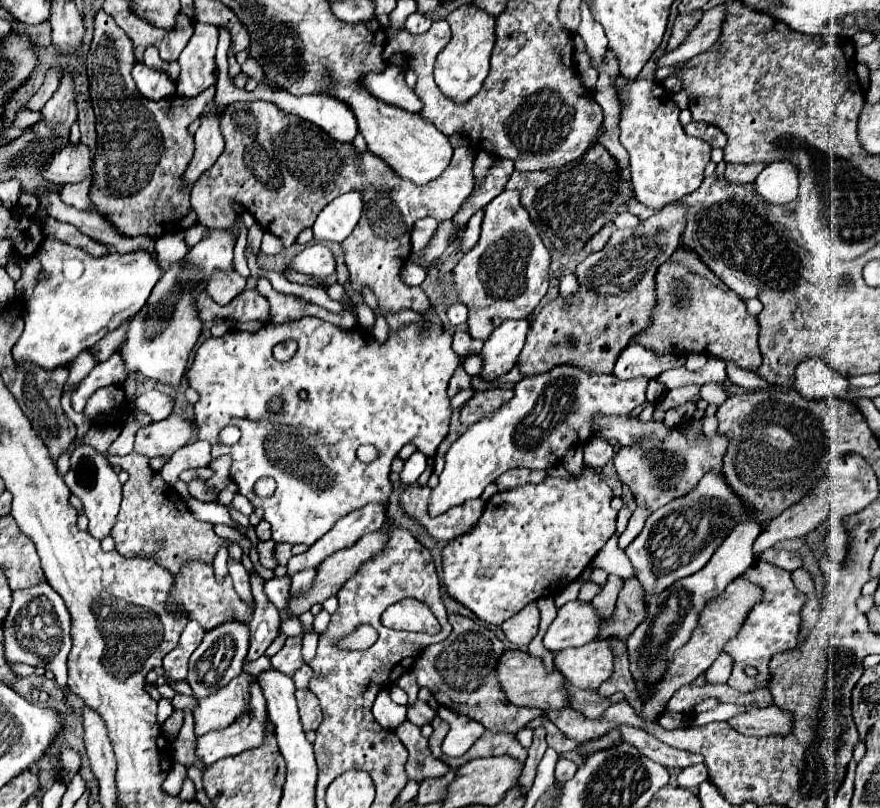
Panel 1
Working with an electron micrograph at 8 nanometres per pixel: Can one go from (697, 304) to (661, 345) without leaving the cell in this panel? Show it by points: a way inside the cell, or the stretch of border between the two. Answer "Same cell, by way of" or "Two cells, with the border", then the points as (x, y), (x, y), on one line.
Same cell, by way of (688, 331)

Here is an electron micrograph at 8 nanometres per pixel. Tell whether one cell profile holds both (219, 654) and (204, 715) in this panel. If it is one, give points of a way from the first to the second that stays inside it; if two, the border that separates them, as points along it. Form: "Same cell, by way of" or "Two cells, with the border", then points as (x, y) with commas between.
Two cells, with the border (199, 700), (213, 695), (222, 687), (226, 687), (226, 685), (232, 682), (232, 679), (235, 679), (243, 672)

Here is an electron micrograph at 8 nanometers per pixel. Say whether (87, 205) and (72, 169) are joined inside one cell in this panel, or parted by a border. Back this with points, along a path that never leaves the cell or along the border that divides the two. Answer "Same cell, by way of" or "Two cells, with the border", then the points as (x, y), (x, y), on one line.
Two cells, with the border (59, 186), (62, 186), (66, 183), (78, 184), (81, 183), (83, 180), (90, 180), (93, 182)

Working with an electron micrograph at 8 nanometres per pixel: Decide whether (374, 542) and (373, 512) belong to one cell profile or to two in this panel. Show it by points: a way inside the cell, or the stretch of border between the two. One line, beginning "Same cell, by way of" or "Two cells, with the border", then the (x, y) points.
Two cells, with the border (317, 568), (334, 553), (351, 547), (364, 535), (383, 527), (387, 518)

